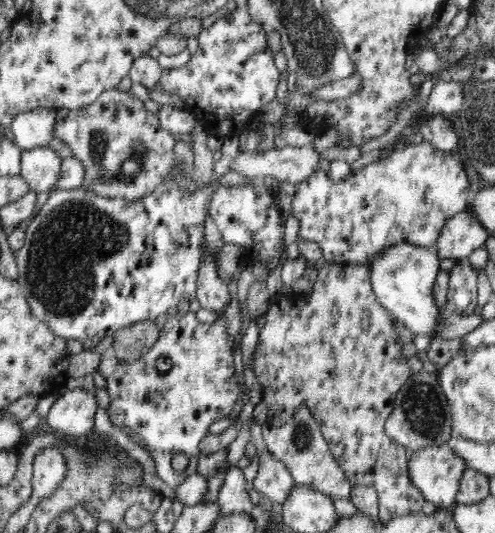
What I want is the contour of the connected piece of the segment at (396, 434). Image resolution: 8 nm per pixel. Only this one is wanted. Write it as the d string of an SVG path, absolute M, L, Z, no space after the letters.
M423 368L405 381L396 395L393 412L385 423L385 434L404 446L408 453L447 444L452 437L452 412L442 390L437 374L429 374Z

